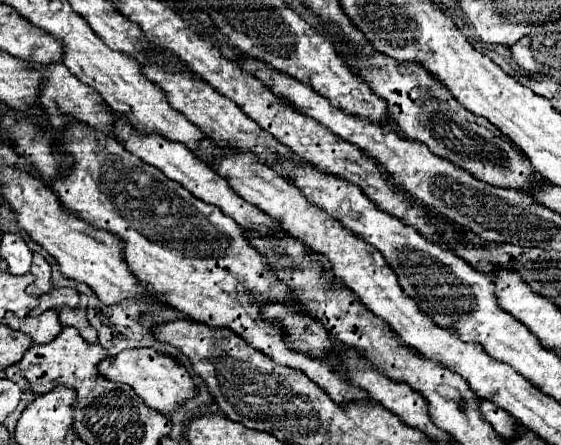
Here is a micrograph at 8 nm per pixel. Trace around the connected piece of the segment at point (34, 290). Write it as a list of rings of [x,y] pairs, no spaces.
[[[33,254],[31,272],[35,274],[35,282],[27,288],[27,294],[41,296],[41,294],[53,290],[53,284],[51,284],[51,266],[45,262],[45,258],[41,254]]]

